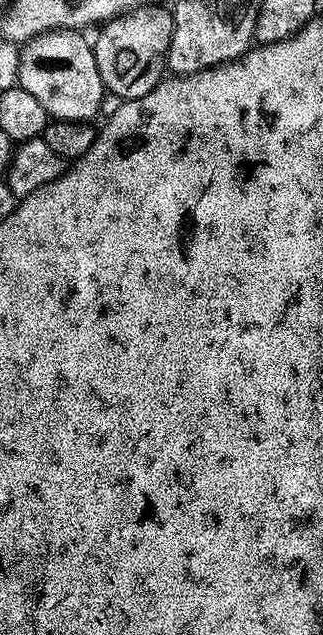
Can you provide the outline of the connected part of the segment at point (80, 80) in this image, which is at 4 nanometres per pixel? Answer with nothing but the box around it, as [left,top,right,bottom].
[18,29,104,122]

